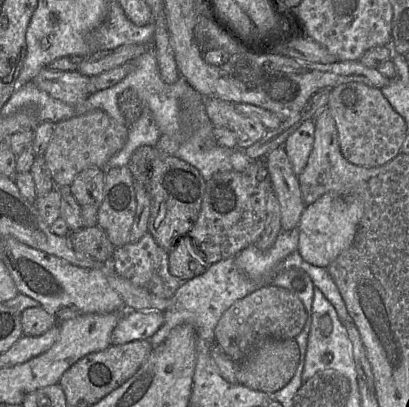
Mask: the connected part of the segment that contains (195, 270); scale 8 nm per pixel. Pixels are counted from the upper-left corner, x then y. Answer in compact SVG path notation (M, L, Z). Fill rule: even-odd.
M185 236L169 251L169 272L181 283L200 276L208 265L195 251L189 236Z

